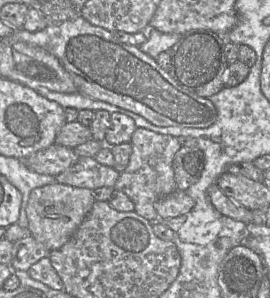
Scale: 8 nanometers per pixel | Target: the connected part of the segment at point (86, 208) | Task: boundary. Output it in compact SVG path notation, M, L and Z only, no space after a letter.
M59 182L33 189L26 206L30 234L49 251L62 247L92 209L93 191Z

